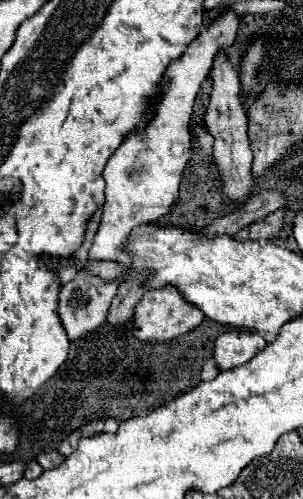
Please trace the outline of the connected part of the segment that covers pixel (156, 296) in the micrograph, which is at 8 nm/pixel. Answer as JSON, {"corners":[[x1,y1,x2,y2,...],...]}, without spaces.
{"corners":[[174,287,154,289,146,291,138,301,138,305,134,307,134,337,142,343,164,343,192,331,202,321,204,313,194,305,190,305,188,301,184,301]]}

